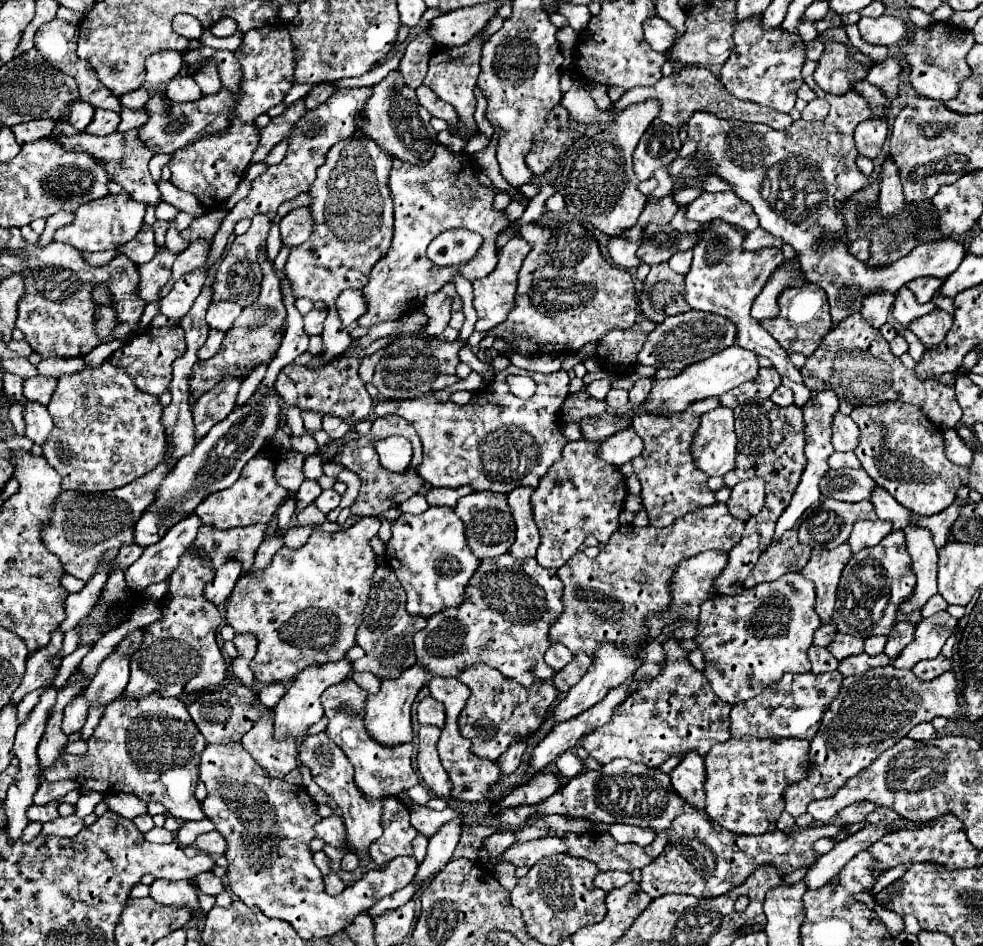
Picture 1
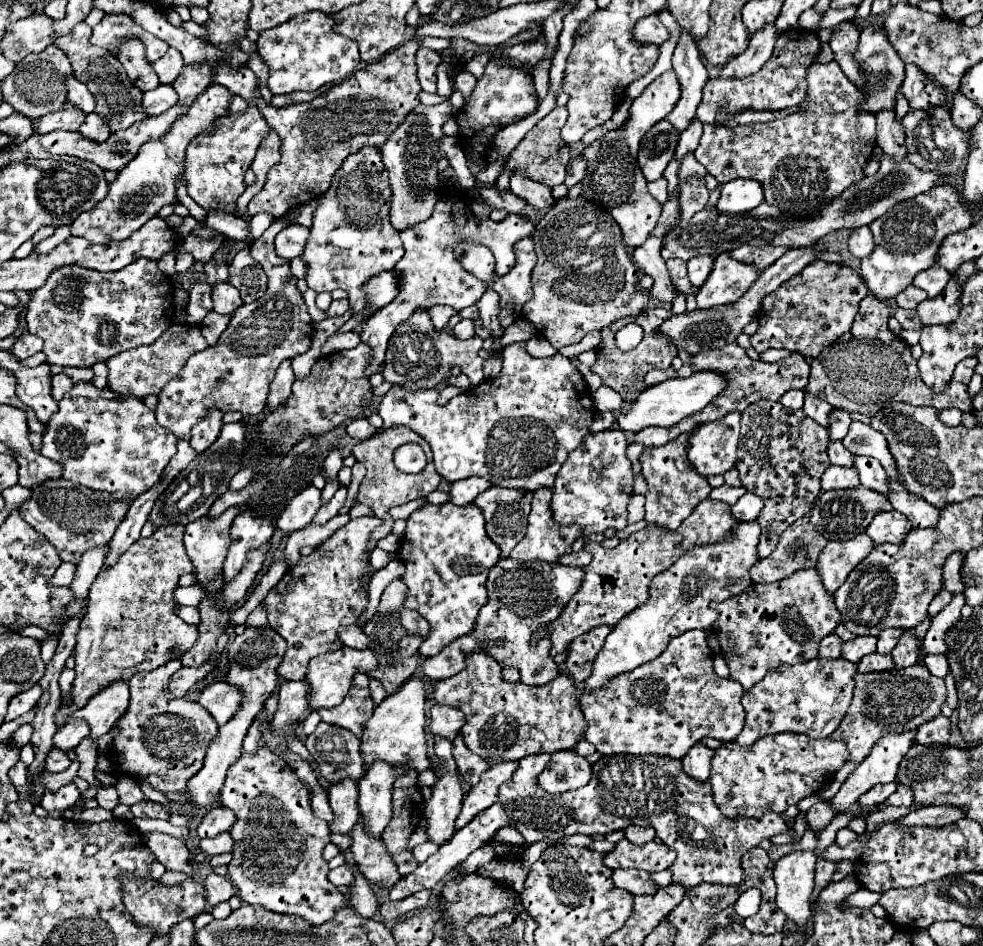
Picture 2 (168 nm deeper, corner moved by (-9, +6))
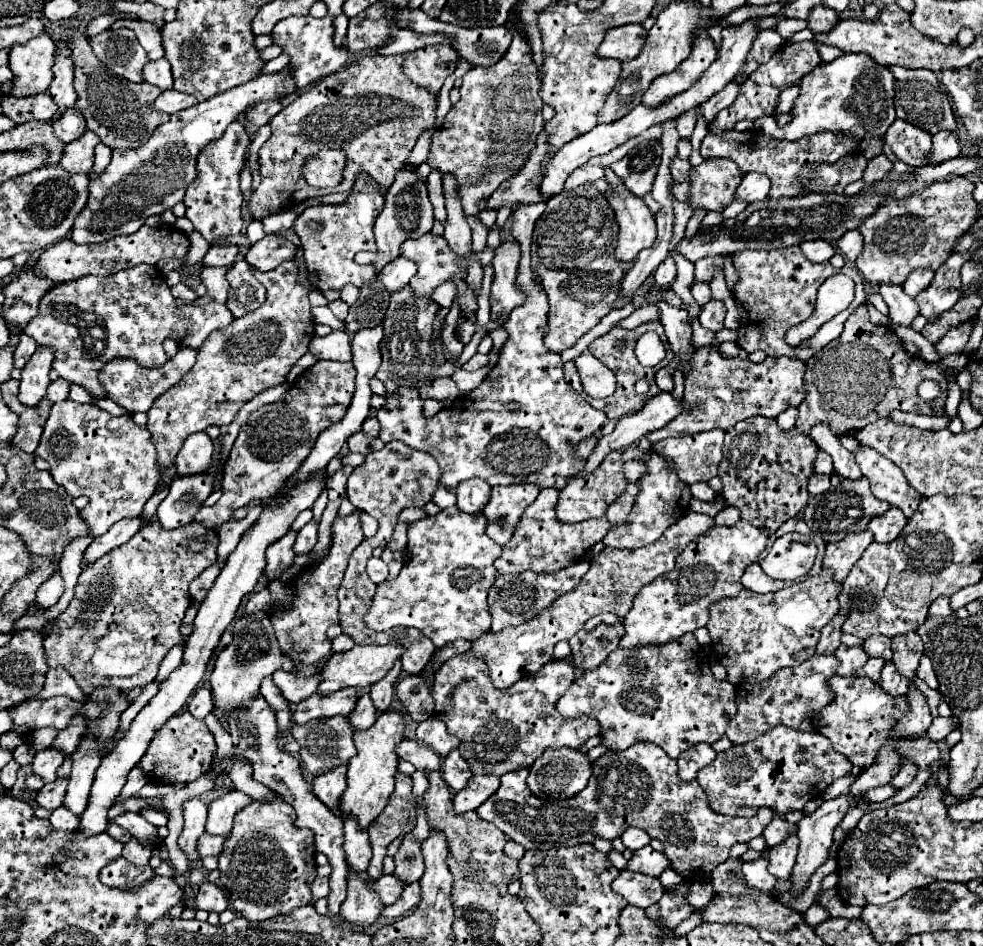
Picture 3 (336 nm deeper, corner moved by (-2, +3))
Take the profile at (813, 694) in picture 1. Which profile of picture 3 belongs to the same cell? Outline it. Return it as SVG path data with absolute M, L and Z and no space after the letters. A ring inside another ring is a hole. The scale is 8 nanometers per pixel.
M814 655L802 665L796 665L792 669L780 669L760 685L738 685L738 713L726 729L726 737L734 745L744 745L774 729L776 725L786 725L796 731L818 731L820 709L824 709L832 701L832 689L828 689L828 679L836 675L836 669L838 659L834 655Z

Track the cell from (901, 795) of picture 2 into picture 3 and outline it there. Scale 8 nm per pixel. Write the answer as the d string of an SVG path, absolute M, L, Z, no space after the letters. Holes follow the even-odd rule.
M904 757L904 761L900 763L900 771L892 777L890 785L892 785L892 787L896 787L896 789L910 785L910 783L914 781L914 777L916 777L916 771L918 771L918 767L916 767L910 759L906 759L906 757Z

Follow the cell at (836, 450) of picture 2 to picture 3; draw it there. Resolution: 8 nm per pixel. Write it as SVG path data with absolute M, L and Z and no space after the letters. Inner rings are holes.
M820 451L816 461L814 461L814 473L832 473L834 465L832 465L832 457L828 457L828 453Z

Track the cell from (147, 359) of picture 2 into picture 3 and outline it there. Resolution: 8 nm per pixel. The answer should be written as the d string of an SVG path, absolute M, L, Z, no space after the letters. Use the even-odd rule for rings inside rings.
M180 347L178 353L166 361L166 365L160 365L156 369L144 369L142 365L136 365L136 361L128 361L128 359L108 361L108 365L100 369L100 383L104 385L106 397L110 397L114 403L118 403L126 411L130 413L148 411L154 399L160 397L172 385L176 385L180 377L194 367L194 363L196 363L196 349L188 349L188 347Z

